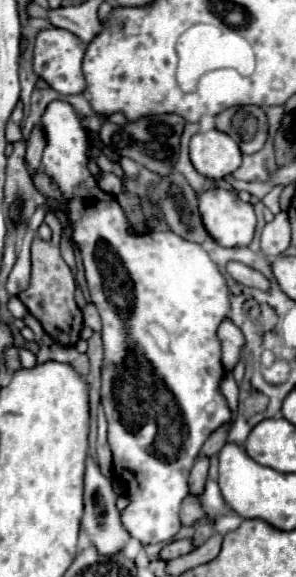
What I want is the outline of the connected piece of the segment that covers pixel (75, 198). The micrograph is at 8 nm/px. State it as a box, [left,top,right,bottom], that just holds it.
[41,100,231,544]

